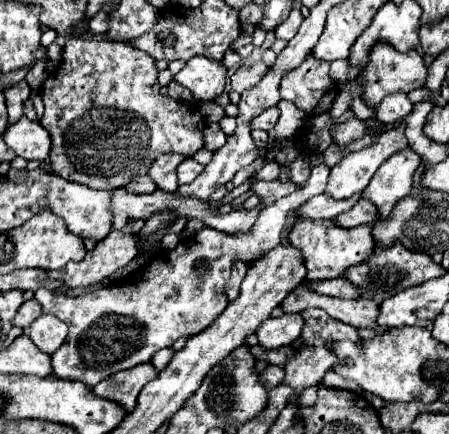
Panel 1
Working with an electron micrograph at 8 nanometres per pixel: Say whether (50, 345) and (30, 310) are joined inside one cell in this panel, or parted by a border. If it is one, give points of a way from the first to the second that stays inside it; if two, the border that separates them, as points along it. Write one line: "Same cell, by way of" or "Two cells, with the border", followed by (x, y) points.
Two cells, with the border (26, 331), (34, 323), (34, 320), (36, 320), (36, 318), (39, 318), (43, 313)

